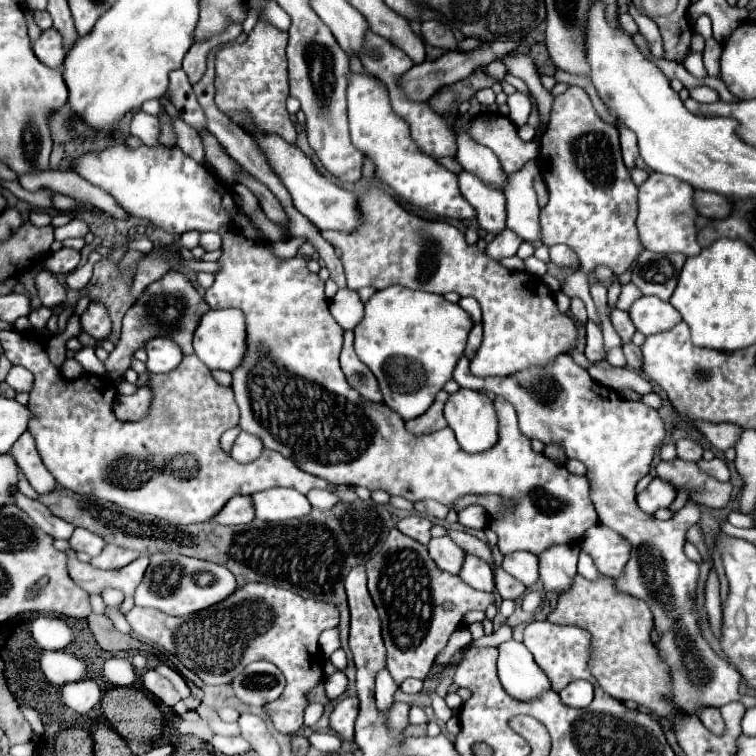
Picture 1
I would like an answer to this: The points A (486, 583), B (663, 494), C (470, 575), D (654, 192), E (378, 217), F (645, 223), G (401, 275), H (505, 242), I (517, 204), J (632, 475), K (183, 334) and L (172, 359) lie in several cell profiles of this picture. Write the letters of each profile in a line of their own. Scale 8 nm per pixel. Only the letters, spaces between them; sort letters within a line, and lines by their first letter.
A C
B
D F
E G
H
I
J
K
L

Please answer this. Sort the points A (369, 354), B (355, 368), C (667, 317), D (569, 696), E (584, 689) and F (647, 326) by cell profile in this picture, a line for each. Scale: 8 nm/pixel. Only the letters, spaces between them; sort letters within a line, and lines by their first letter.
A
B
C F
D E

